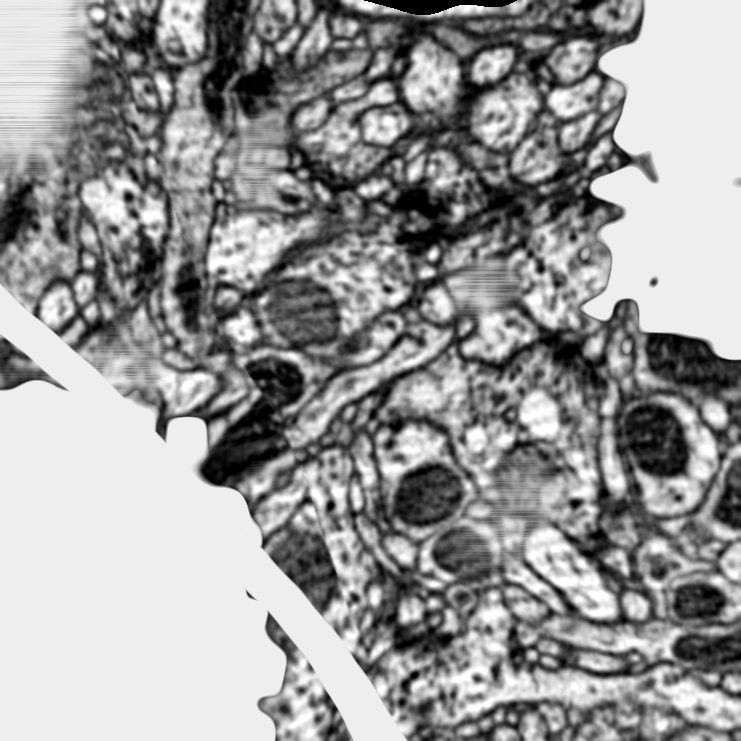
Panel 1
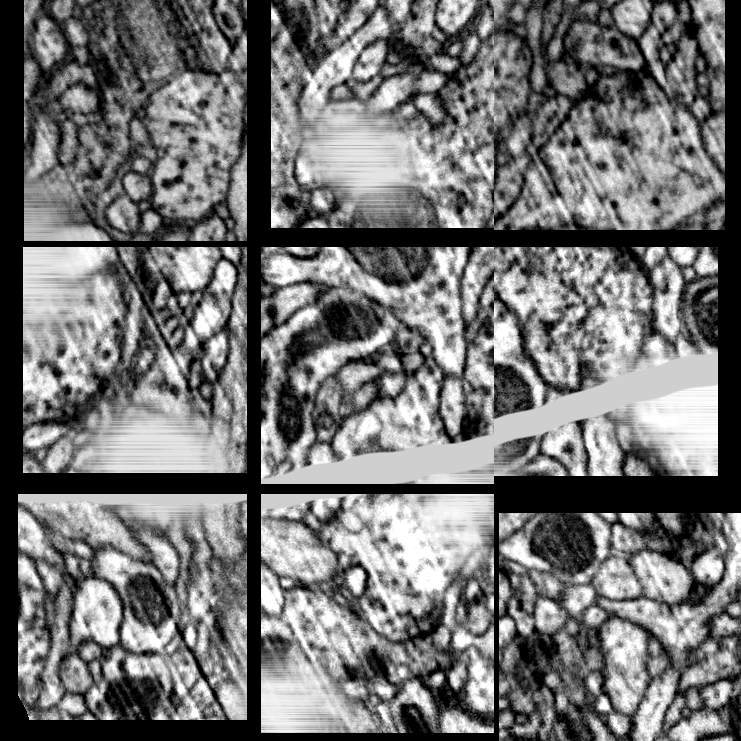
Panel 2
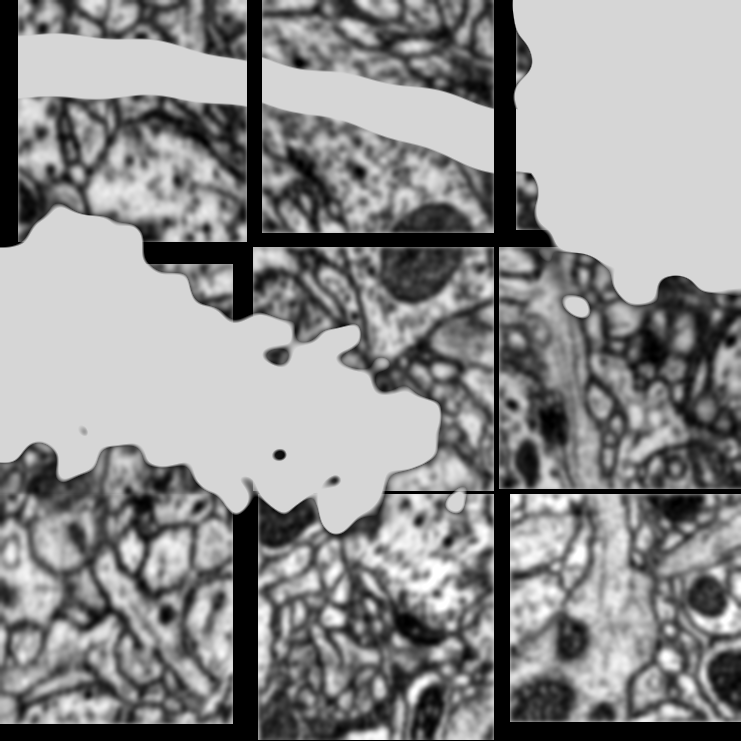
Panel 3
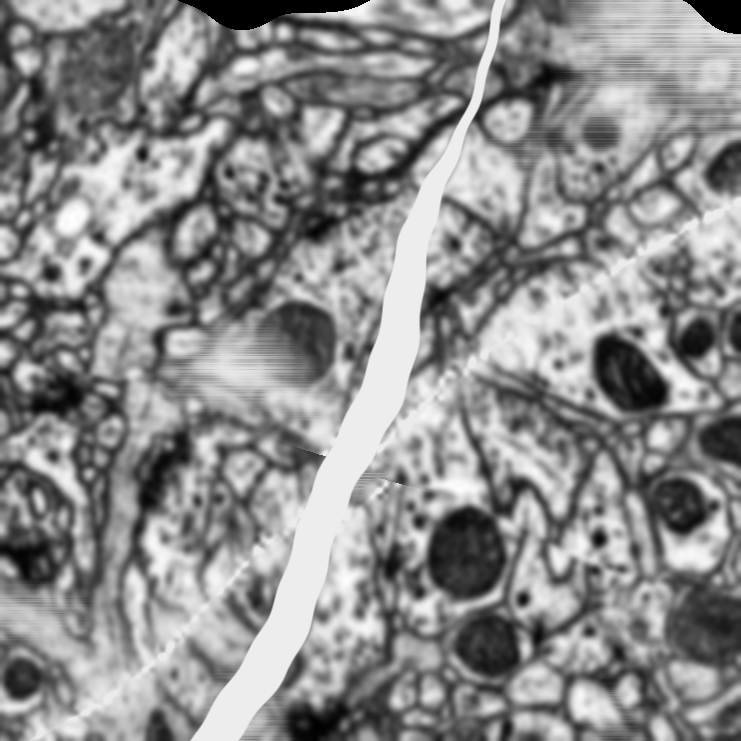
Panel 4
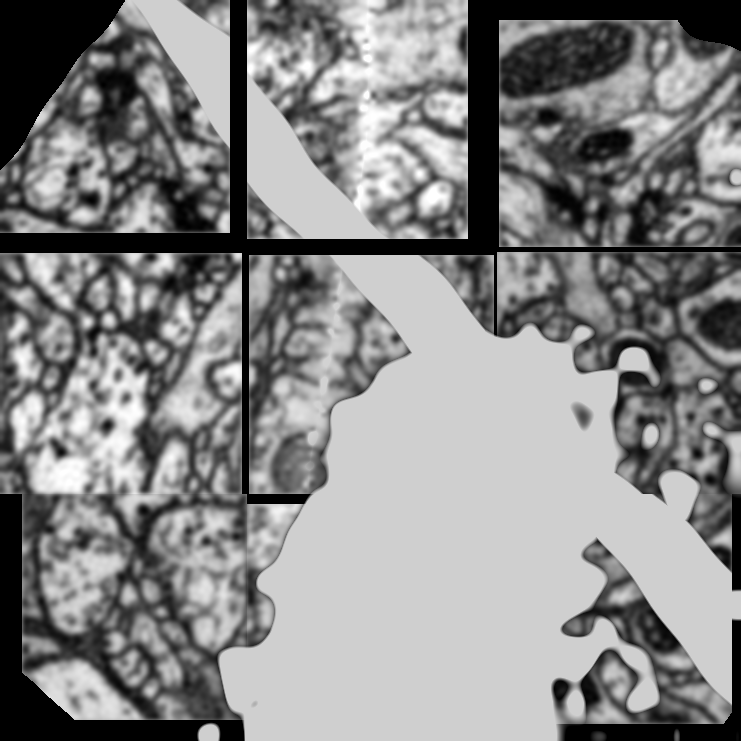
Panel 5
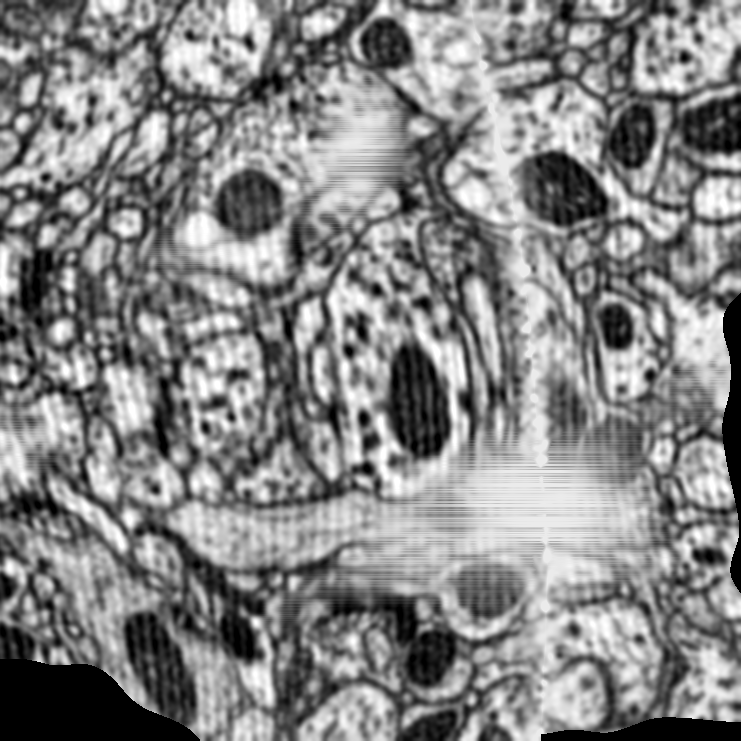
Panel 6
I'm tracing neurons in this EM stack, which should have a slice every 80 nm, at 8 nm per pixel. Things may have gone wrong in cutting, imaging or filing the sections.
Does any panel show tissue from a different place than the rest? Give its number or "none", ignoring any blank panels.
none

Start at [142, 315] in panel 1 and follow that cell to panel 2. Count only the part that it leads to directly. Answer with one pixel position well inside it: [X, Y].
[208, 236]

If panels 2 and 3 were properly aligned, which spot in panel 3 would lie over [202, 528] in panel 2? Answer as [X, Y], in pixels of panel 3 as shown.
[631, 532]

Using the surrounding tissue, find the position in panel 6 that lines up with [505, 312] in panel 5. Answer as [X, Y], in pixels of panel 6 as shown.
[301, 416]

